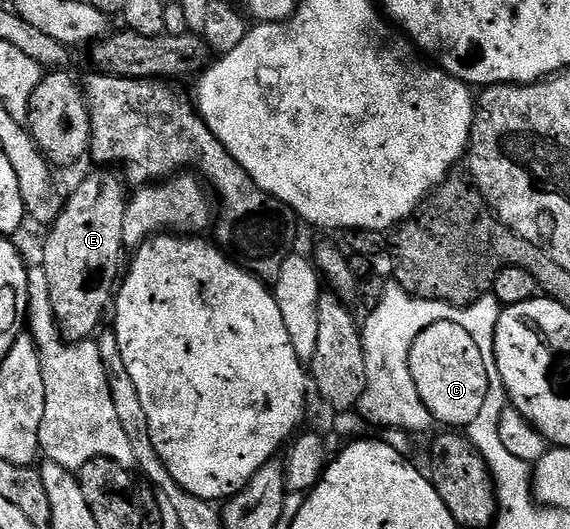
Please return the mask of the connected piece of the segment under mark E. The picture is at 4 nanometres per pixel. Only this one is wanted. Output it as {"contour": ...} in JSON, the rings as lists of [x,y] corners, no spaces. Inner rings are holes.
{"contour":[[[98,168],[95,171],[95,174],[88,175],[71,192],[70,198],[68,194],[60,216],[53,226],[49,227],[47,234],[50,235],[42,246],[42,258],[40,258],[44,272],[48,272],[48,292],[52,292],[52,308],[58,321],[58,331],[68,342],[84,342],[93,339],[99,333],[98,325],[102,322],[102,313],[105,310],[107,313],[111,309],[112,299],[116,294],[116,283],[124,266],[122,241],[128,190],[117,173],[106,168]]]}

